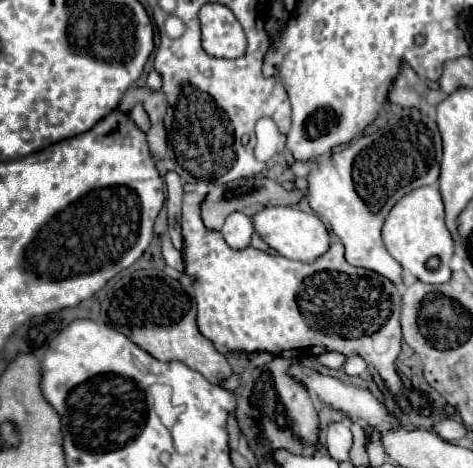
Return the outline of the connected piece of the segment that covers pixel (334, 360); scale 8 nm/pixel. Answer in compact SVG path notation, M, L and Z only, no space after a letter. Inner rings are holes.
M323 353L321 357L317 357L319 365L321 367L327 367L327 369L341 369L343 363L345 363L345 357L339 355L339 353Z

